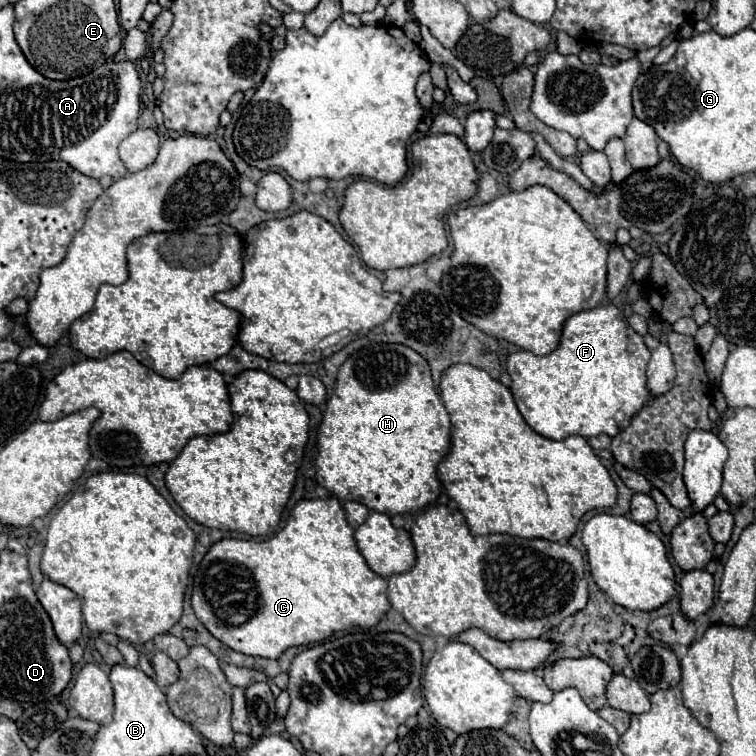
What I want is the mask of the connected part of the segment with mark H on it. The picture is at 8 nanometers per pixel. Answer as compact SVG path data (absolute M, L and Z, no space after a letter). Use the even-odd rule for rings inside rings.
M367 345L339 367L337 385L319 427L315 479L341 501L359 501L371 511L387 513L389 517L415 513L435 503L441 495L437 465L449 455L447 443L451 443L451 421L431 379L429 363L407 345Z

